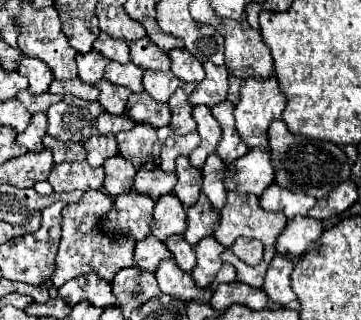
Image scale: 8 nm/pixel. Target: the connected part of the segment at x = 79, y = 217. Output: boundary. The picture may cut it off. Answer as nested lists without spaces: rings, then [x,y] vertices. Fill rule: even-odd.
[[[90,190],[84,192],[82,200],[78,204],[68,204],[62,210],[64,222],[62,222],[62,240],[60,240],[60,248],[58,248],[58,256],[56,256],[56,270],[52,274],[52,282],[56,288],[60,288],[64,282],[88,274],[88,272],[96,272],[100,278],[104,278],[106,282],[114,280],[114,274],[122,268],[130,268],[134,266],[134,240],[132,238],[106,238],[100,230],[98,230],[98,220],[102,218],[102,214],[106,214],[112,208],[112,198],[106,196],[100,190]]]

